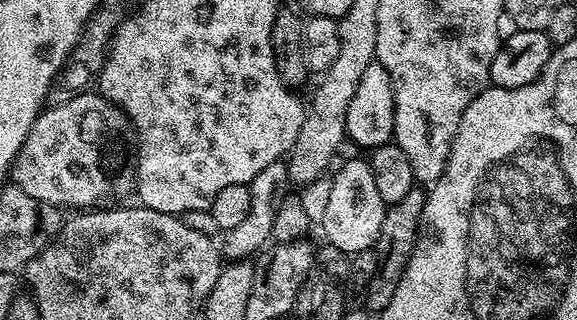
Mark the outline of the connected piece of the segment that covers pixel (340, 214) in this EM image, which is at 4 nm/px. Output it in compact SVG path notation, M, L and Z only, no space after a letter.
M351 157L342 167L339 165L333 171L328 208L325 209L324 220L320 225L320 230L326 233L325 241L340 248L348 256L357 256L373 247L378 241L380 224L384 224L386 215L386 205L384 200L380 200L380 191L376 189L370 163L365 157L358 157Z

